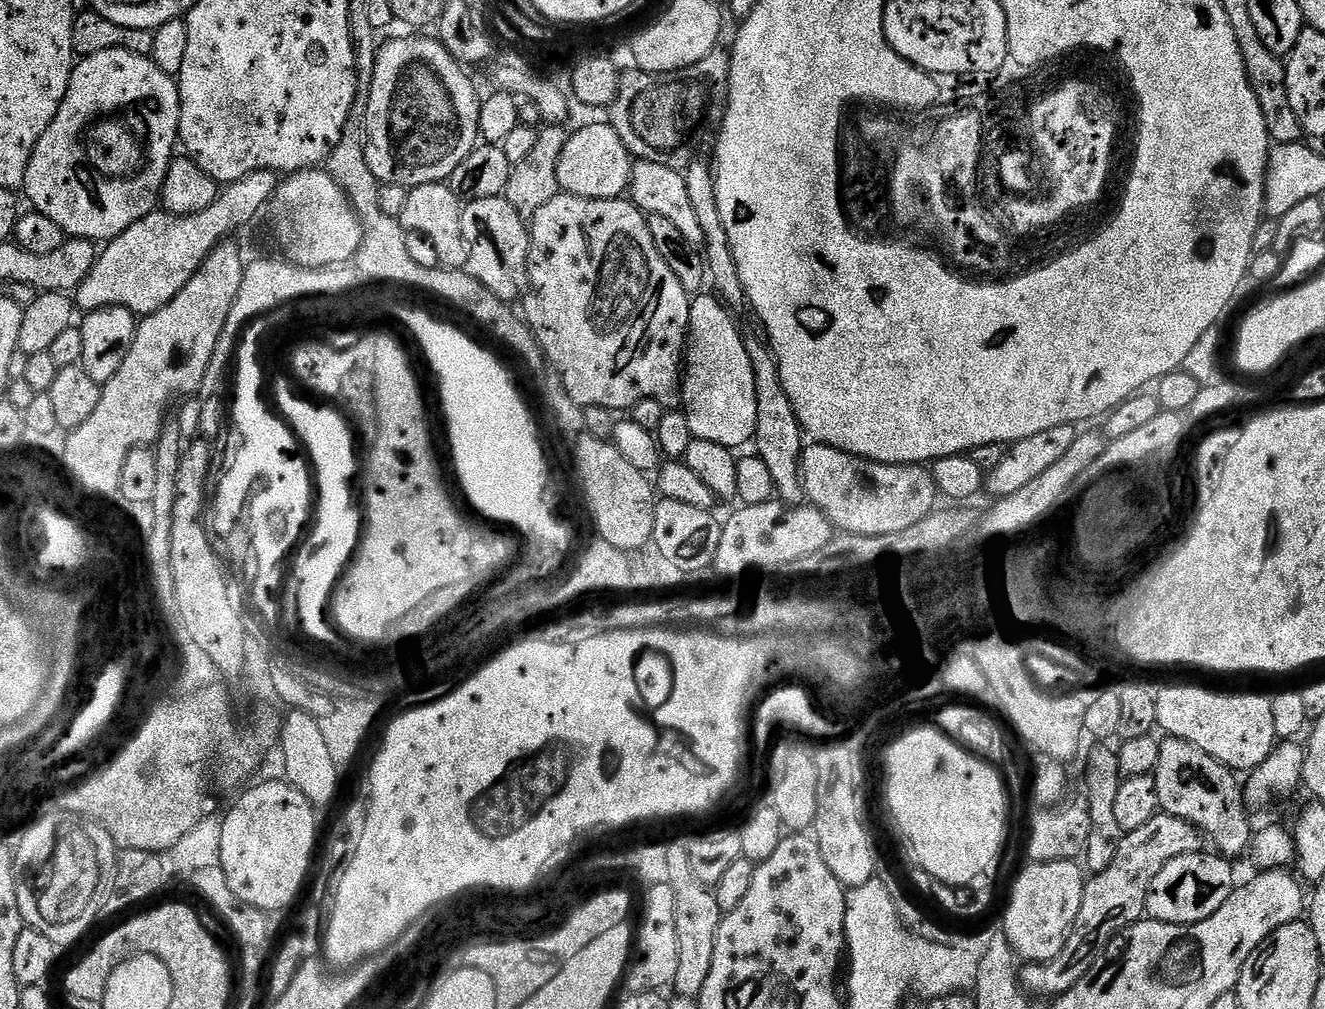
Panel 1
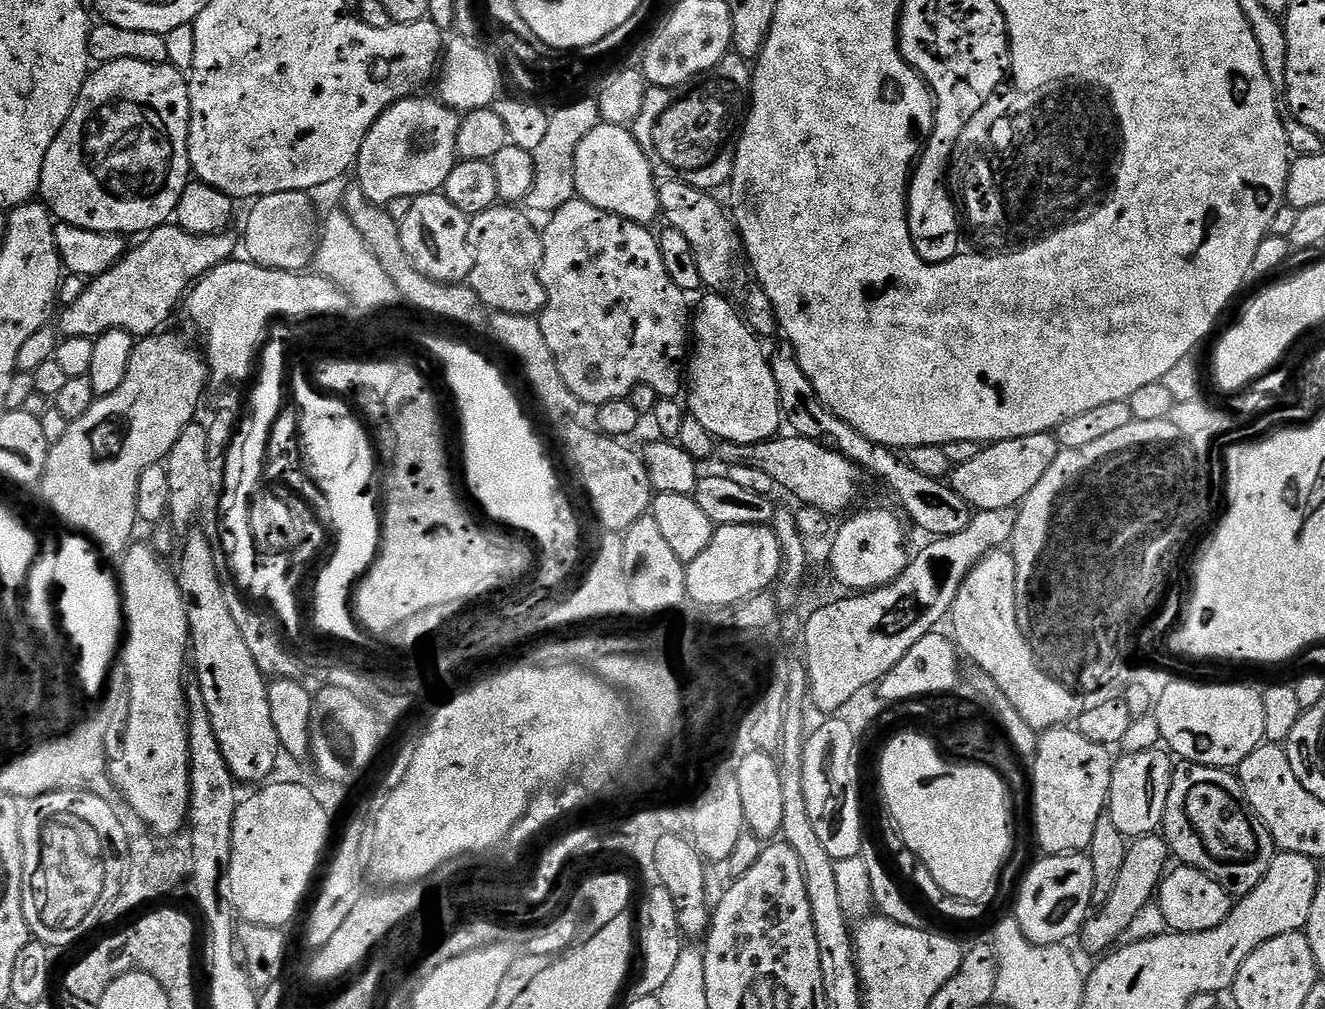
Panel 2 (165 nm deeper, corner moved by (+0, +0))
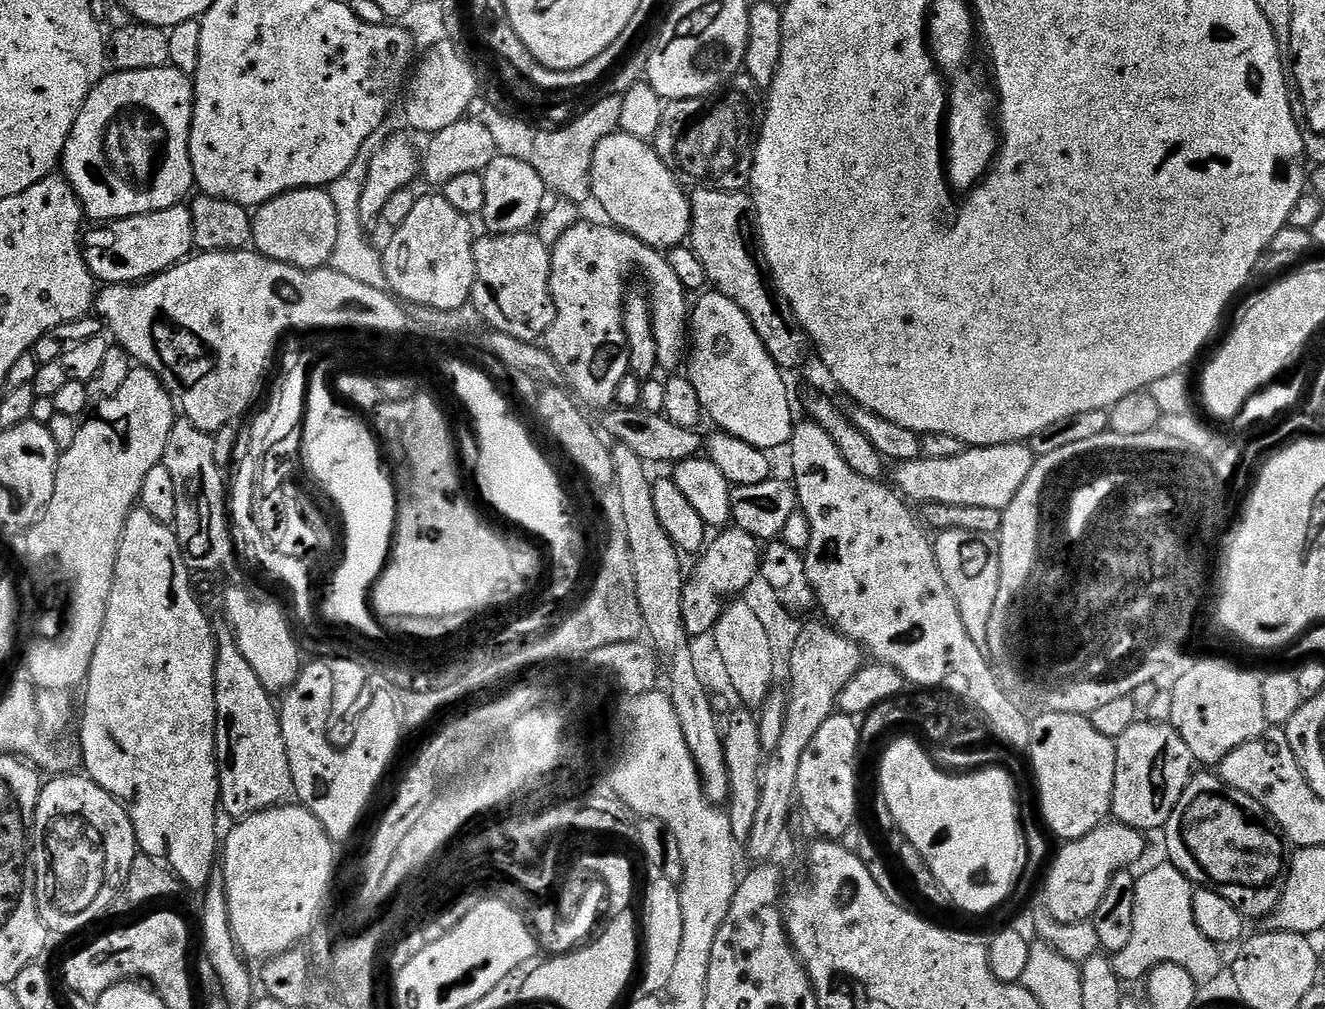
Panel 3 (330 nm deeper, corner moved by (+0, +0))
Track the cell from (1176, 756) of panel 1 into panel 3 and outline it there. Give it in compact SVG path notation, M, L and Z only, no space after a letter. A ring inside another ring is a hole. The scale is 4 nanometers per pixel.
M1204 770L1201 774L1193 775L1189 780L1174 814L1170 814L1168 823L1162 829L1164 844L1168 847L1167 859L1186 878L1192 881L1193 885L1205 888L1215 888L1234 910L1238 910L1249 921L1260 920L1271 916L1274 909L1280 904L1280 899L1284 893L1284 887L1288 881L1286 871L1286 841L1284 832L1278 826L1278 822L1268 811L1250 794L1242 794L1242 790L1232 788L1221 780L1219 775Z

